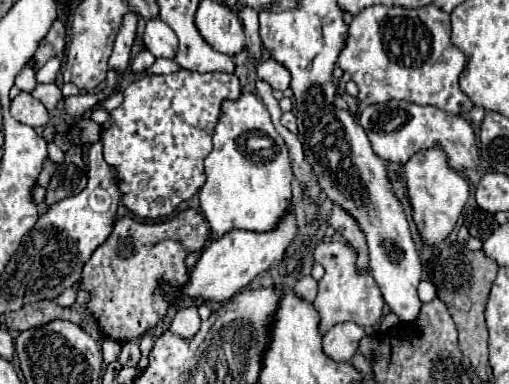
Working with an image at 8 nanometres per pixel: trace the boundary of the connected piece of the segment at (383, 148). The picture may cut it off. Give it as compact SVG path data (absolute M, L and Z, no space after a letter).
M387 101L387 103L375 103L375 105L367 105L361 113L359 113L359 123L365 129L373 151L385 159L385 161L393 161L393 163L405 163L413 153L427 149L435 143L439 143L449 157L449 165L457 171L463 169L473 169L479 165L479 151L477 151L477 143L475 143L475 133L469 121L465 121L459 115L451 115L445 113L441 109L435 107L421 107L409 101Z

